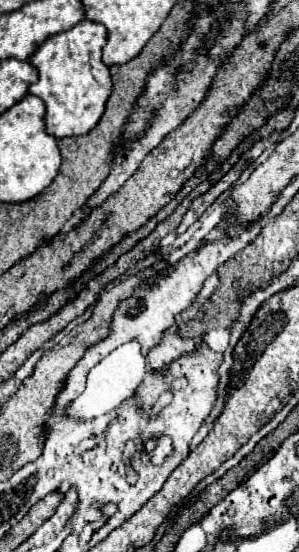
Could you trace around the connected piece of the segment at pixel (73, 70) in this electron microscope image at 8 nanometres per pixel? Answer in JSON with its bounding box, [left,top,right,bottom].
[29,19,113,139]

